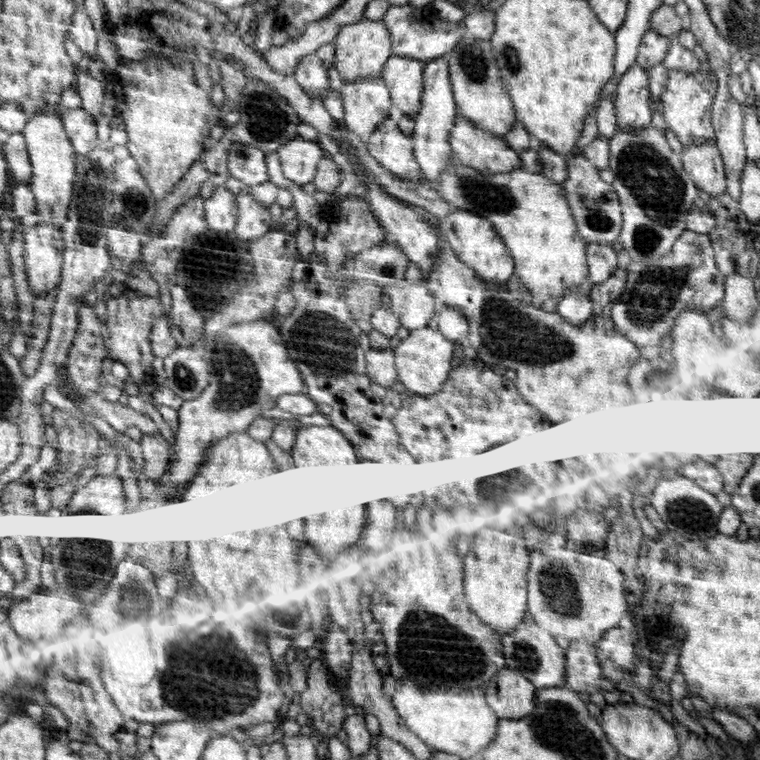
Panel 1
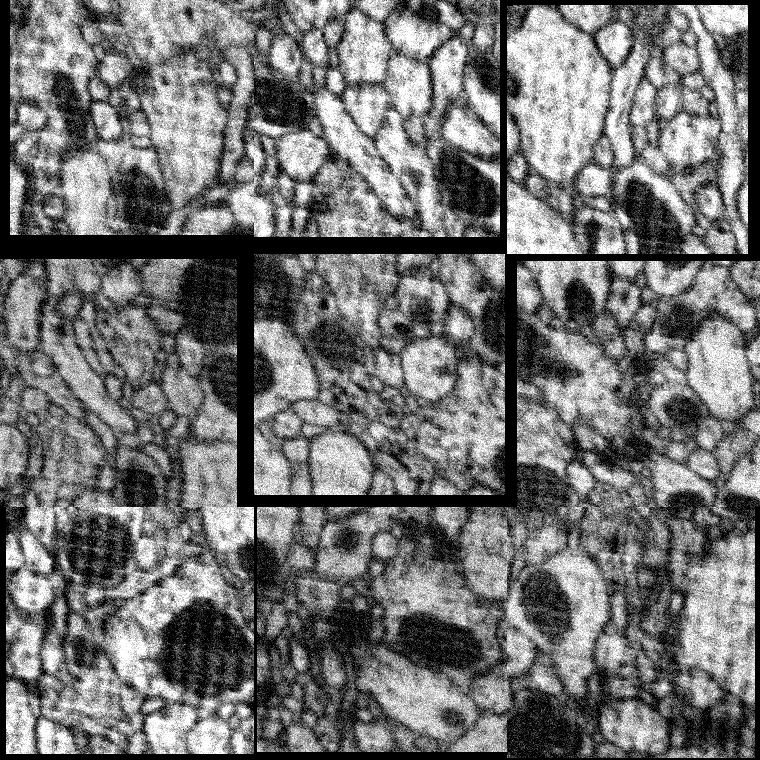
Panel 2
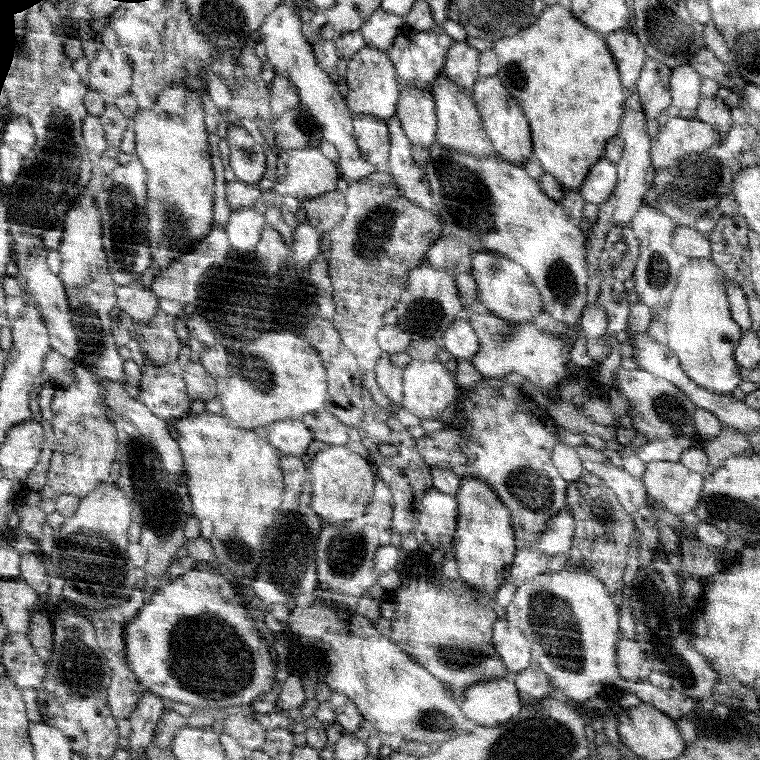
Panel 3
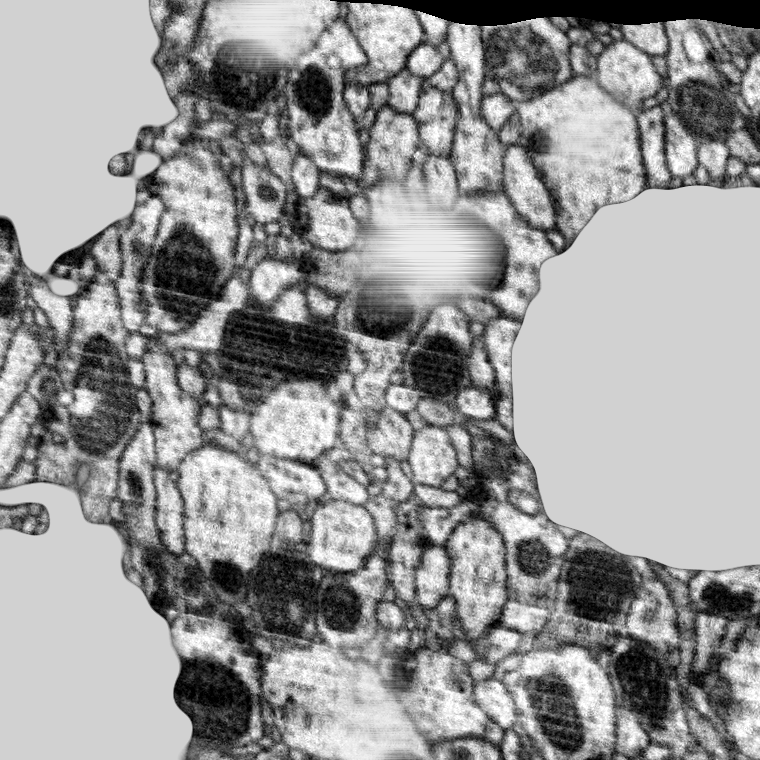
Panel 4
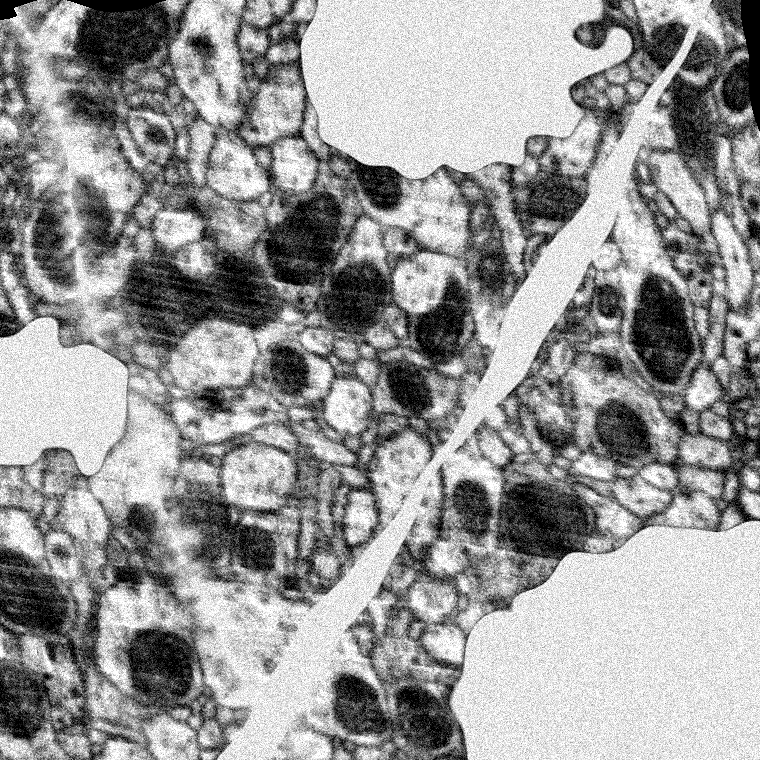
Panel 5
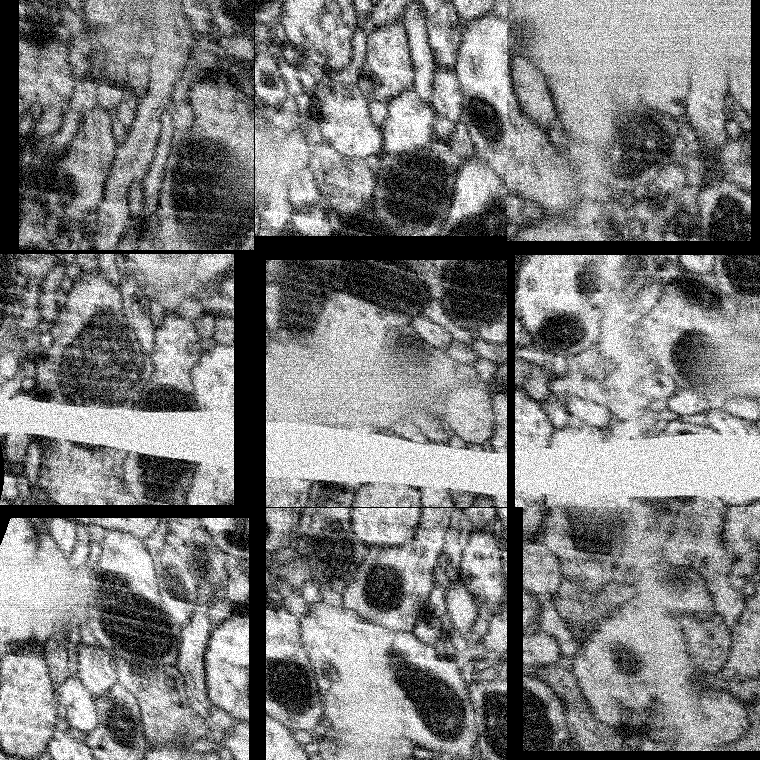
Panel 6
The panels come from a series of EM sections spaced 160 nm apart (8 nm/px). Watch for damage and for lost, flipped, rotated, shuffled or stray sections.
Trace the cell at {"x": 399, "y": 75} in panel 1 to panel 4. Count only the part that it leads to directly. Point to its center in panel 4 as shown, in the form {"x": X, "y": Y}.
{"x": 439, "y": 173}

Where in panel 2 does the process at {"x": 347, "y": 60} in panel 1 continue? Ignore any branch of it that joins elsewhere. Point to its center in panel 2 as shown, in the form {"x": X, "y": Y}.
{"x": 365, "y": 48}

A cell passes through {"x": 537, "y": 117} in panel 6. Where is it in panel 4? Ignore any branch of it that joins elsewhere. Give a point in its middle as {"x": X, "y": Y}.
{"x": 522, "y": 182}

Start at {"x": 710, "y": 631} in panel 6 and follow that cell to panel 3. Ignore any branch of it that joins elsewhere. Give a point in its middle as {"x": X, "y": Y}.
{"x": 633, "y": 663}

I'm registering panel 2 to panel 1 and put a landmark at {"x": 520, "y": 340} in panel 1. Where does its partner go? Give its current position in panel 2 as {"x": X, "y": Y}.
{"x": 544, "y": 359}

